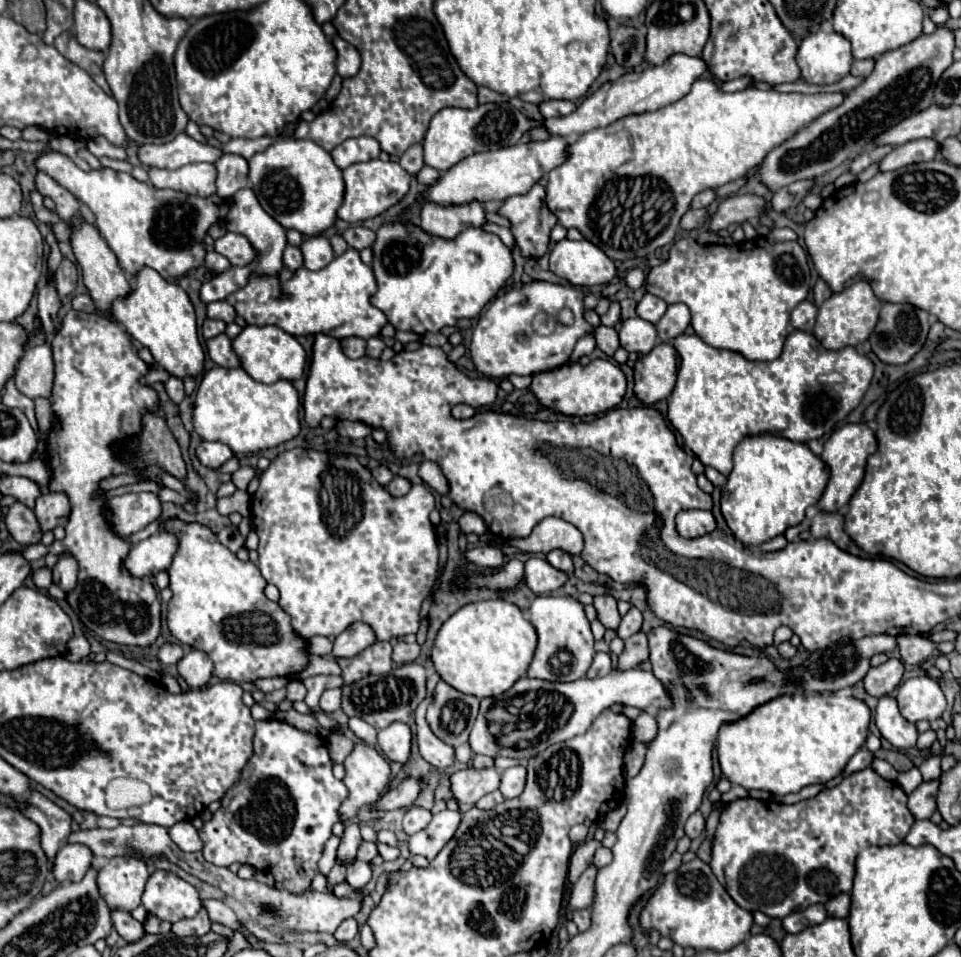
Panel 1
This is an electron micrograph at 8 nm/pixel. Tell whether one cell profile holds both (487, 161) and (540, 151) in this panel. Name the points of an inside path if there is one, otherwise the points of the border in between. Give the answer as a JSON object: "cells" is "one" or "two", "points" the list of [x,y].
{"cells":"one","points":[[517,167]]}

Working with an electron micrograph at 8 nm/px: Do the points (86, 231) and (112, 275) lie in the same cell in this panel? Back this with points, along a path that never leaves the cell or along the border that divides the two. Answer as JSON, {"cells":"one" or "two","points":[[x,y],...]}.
{"cells":"one","points":[[105,273]]}

